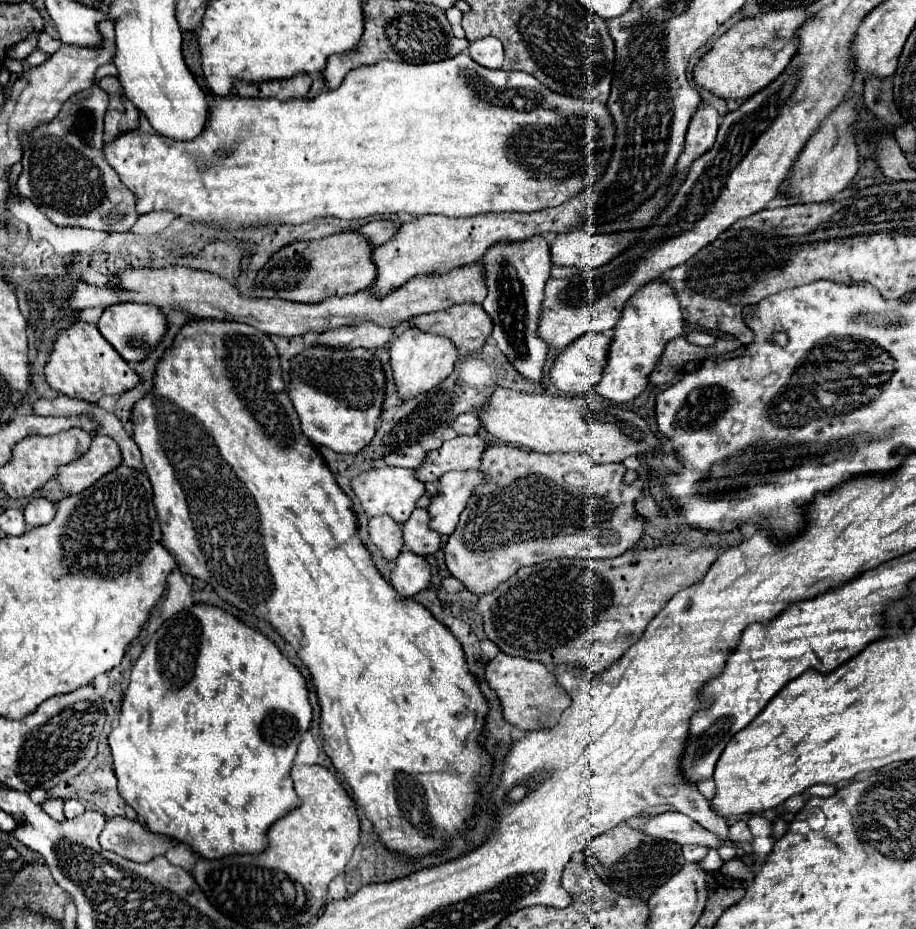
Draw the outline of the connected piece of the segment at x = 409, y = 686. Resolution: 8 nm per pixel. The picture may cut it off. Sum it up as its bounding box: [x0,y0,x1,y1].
[133,319,493,859]

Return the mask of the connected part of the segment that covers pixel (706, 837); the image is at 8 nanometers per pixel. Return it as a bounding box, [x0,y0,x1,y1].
[643,811,723,849]

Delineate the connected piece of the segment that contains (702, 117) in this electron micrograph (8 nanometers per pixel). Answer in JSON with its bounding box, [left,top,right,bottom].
[675,105,719,173]

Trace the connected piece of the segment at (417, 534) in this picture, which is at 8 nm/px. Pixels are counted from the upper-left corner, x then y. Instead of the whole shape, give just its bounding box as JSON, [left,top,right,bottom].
[403,509,441,555]

